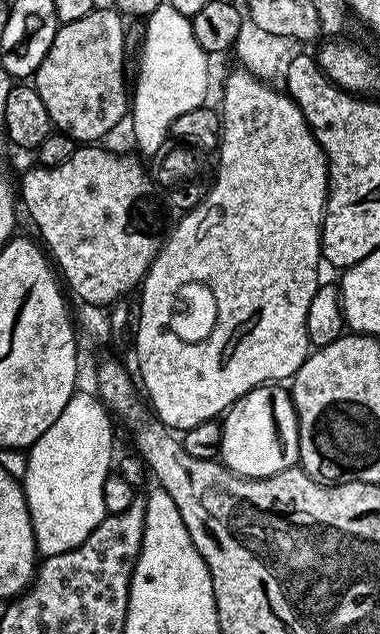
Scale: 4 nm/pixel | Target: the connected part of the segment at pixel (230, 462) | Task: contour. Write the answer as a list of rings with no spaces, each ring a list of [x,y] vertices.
[[[268,382],[254,388],[227,409],[221,423],[223,433],[217,456],[224,467],[236,476],[246,476],[249,480],[264,480],[266,476],[296,467],[299,459],[299,419],[291,401],[291,393],[282,383]]]

